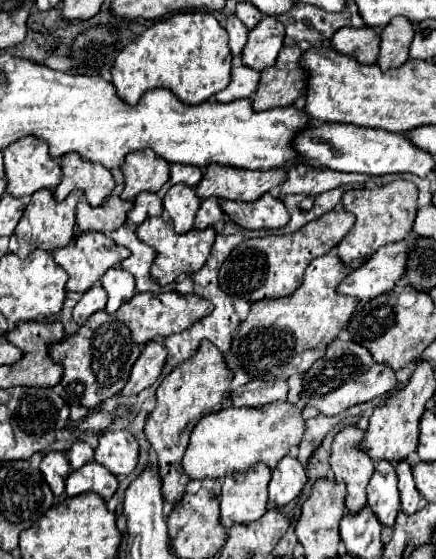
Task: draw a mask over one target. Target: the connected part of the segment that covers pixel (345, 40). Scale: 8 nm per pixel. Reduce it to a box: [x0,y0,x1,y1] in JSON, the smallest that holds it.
[331,28,381,64]

